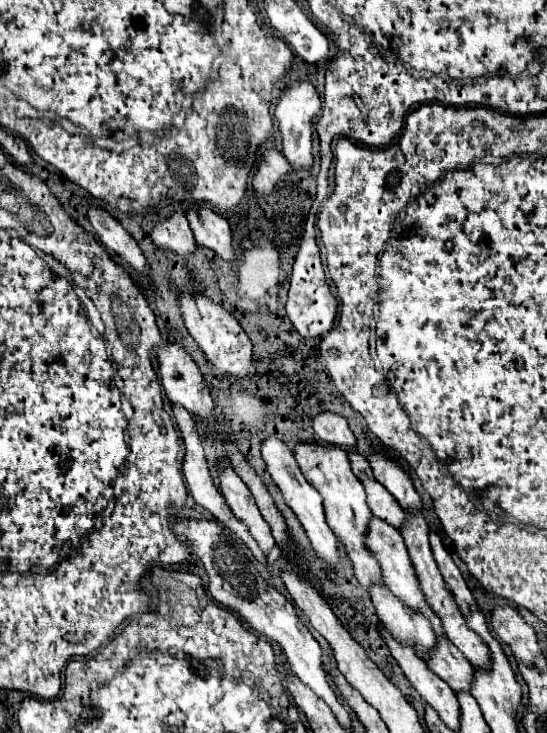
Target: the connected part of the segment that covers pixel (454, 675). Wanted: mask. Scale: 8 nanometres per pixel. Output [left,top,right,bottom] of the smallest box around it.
[426,638,474,690]

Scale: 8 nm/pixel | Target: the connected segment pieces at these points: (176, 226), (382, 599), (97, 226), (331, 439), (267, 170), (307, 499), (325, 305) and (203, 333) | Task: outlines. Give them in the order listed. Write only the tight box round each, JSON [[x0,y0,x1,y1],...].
[[152,210,196,258],[370,584,436,658],[88,206,146,274],[314,412,356,450],[252,150,292,194],[262,436,340,564],[286,254,338,336],[178,294,252,378]]

